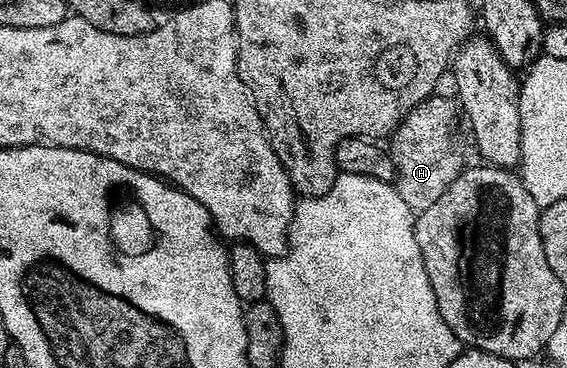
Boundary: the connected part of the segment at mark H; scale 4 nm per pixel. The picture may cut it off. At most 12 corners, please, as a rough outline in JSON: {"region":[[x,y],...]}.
{"region":[[436,92],[390,138],[394,185],[430,208],[465,165],[458,106]]}

